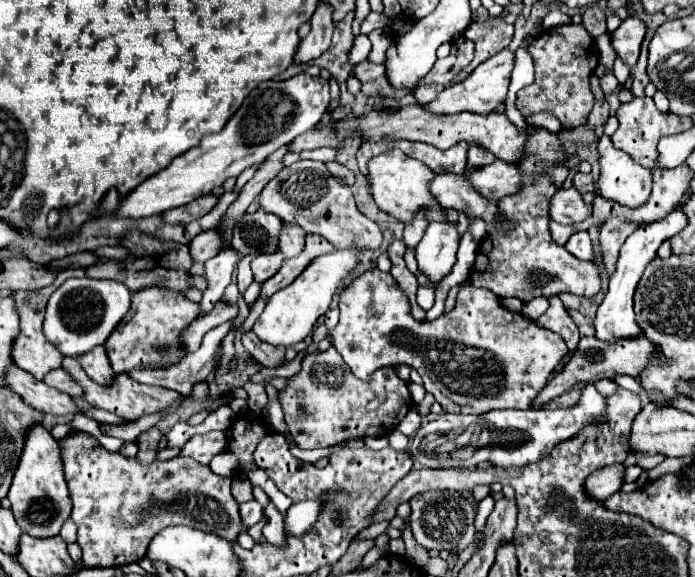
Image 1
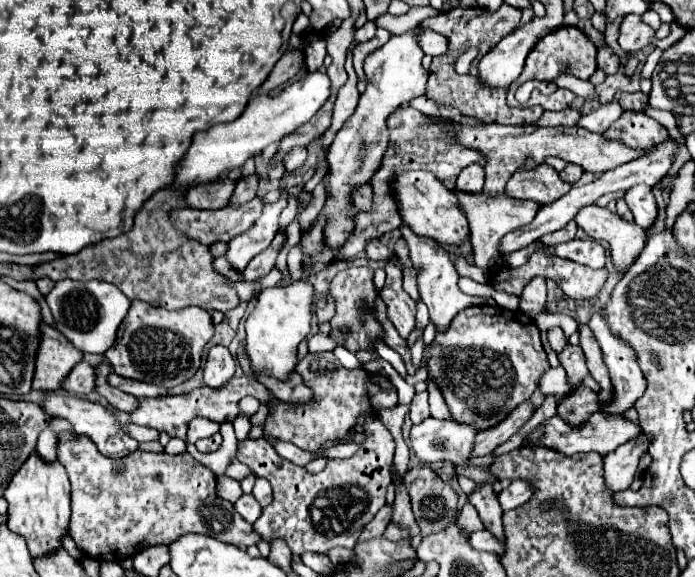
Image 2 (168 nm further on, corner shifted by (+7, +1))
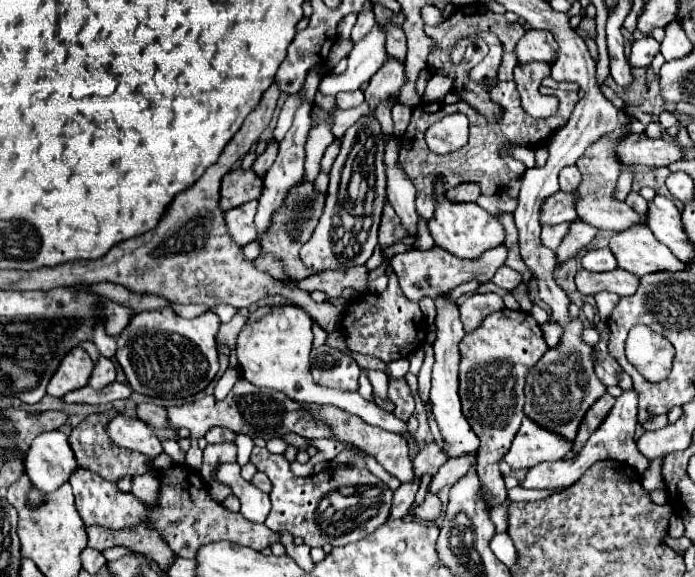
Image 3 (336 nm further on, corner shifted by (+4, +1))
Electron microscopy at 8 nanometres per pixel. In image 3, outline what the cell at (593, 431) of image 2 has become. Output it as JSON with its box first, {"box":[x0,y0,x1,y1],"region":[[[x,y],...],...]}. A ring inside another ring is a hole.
{"box":[503,417,573,469],"region":[[[525,417],[507,455],[503,457],[513,469],[529,469],[543,461],[559,461],[573,449],[573,441],[543,429]]]}

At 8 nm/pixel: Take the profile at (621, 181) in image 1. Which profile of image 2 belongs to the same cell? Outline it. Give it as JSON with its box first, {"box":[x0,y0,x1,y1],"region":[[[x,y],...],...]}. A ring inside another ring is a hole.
{"box":[624,185,658,231],"region":[[[636,185],[626,193],[624,199],[634,213],[634,223],[638,223],[644,231],[648,231],[658,217],[658,205],[652,189],[646,185]]]}

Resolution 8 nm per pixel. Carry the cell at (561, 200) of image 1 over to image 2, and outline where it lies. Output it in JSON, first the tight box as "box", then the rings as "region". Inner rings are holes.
{"box":[574,207,646,275],"region":[[[582,207],[574,219],[588,237],[596,241],[606,241],[610,245],[610,257],[620,275],[624,275],[630,265],[636,263],[636,257],[640,257],[646,245],[646,233],[642,227],[624,221],[620,215],[612,213],[606,207]]]}

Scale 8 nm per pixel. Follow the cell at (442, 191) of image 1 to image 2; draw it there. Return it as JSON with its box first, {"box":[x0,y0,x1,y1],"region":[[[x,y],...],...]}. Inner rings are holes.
{"box":[456,191,540,269],"region":[[[460,191],[456,195],[458,195],[462,209],[466,211],[466,217],[468,217],[468,223],[470,223],[470,243],[472,243],[472,249],[474,249],[474,265],[480,267],[480,269],[488,269],[490,259],[498,255],[500,239],[506,233],[510,233],[510,231],[514,231],[522,225],[528,225],[540,209],[540,205],[536,201],[516,201],[516,199],[510,199],[506,195],[488,197],[486,193],[472,195],[472,193],[460,193]]]}

